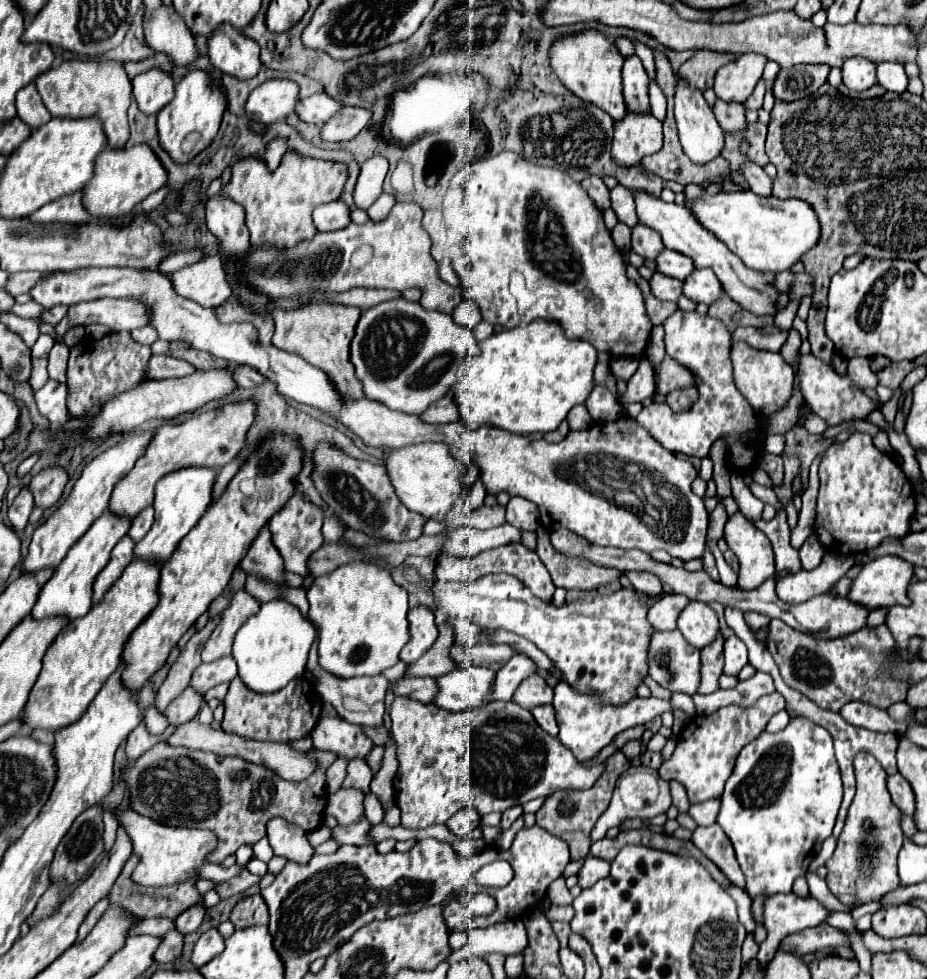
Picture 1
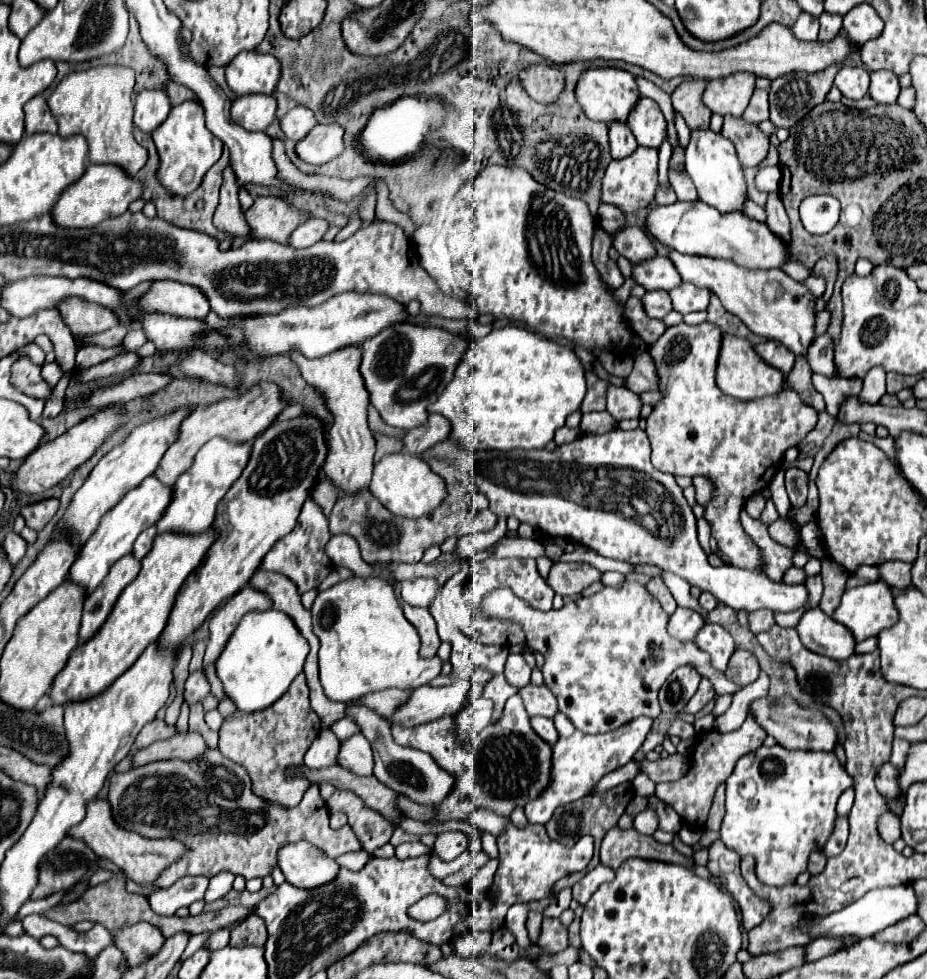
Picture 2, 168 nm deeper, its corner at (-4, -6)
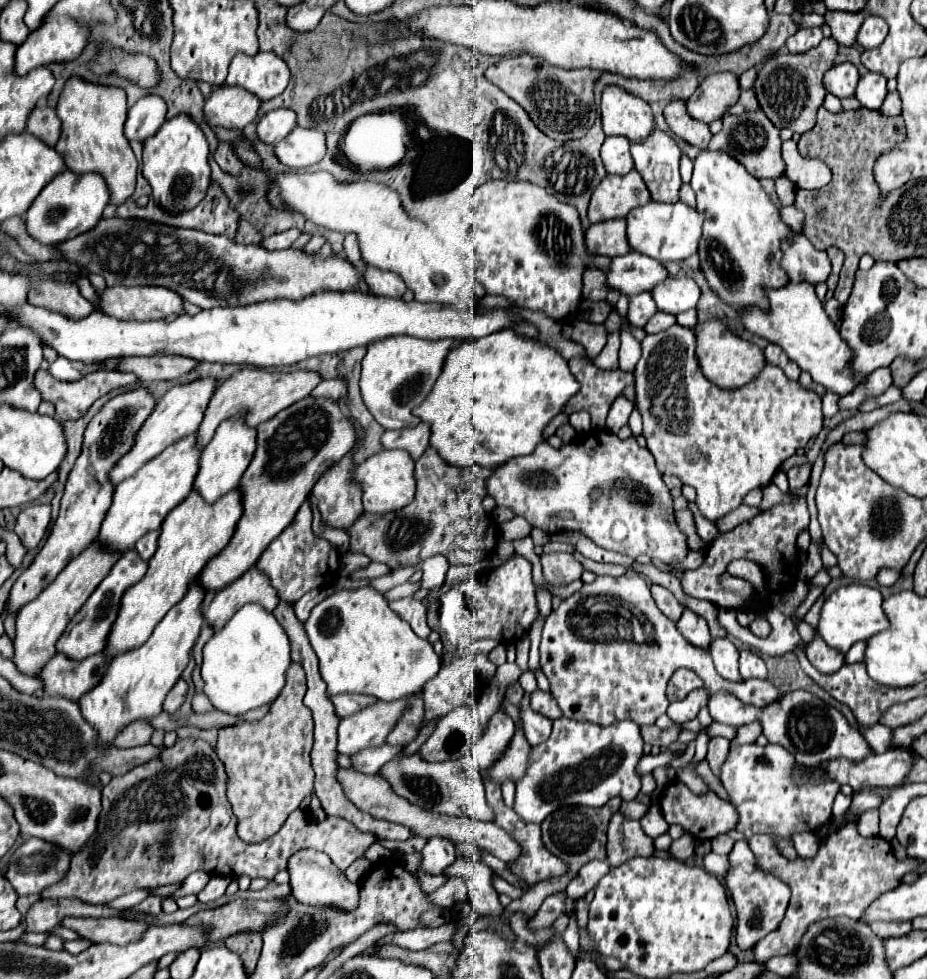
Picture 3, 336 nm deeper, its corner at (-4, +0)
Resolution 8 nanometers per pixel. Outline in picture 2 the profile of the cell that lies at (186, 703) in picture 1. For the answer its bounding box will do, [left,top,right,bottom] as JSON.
[135,720,175,750]

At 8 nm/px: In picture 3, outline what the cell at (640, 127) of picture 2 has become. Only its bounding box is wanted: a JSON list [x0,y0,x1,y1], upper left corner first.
[631,128,681,202]

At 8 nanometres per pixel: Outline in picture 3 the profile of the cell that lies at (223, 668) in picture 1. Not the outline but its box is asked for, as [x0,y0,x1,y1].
[163,678,189,712]

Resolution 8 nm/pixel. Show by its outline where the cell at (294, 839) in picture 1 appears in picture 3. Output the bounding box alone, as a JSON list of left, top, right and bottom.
[289,848,359,908]

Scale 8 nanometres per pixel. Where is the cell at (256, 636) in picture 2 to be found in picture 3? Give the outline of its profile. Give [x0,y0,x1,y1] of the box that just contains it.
[203,604,291,716]

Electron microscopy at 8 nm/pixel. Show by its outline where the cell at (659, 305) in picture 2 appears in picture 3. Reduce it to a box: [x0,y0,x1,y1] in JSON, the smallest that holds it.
[627,292,657,326]

